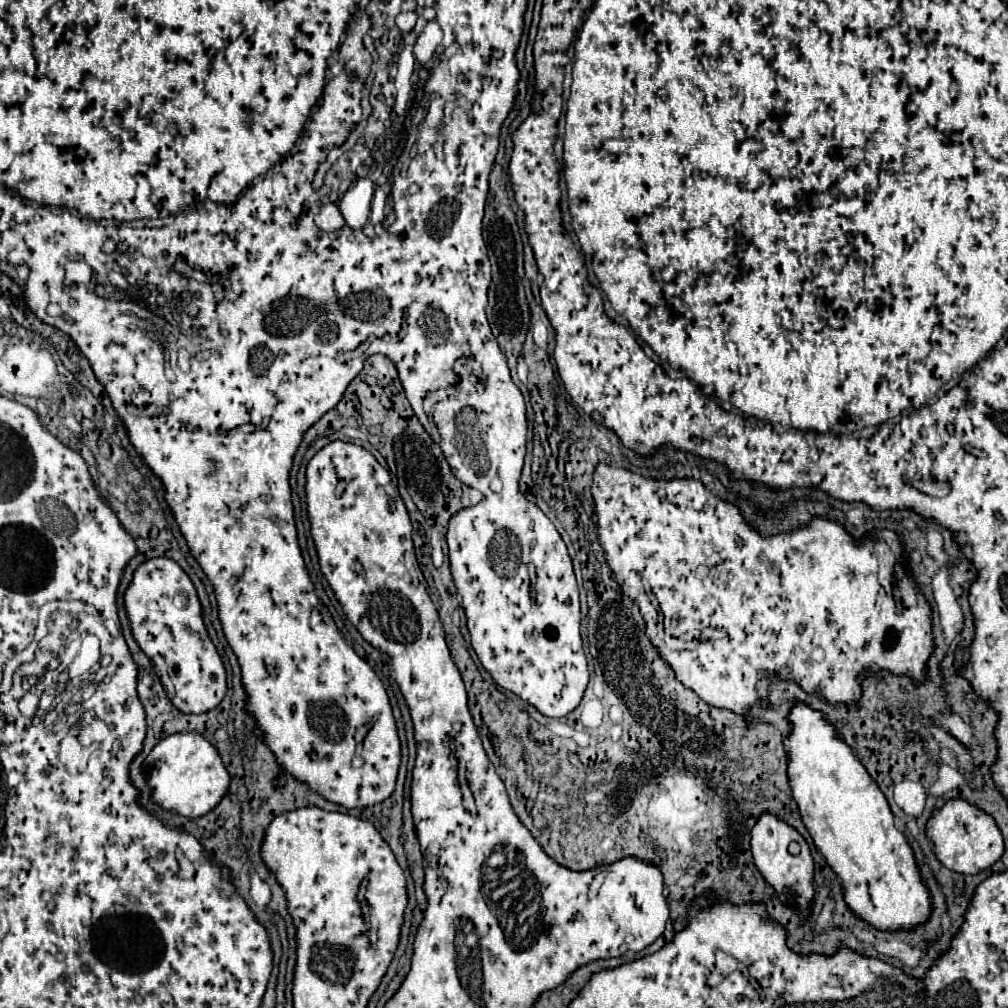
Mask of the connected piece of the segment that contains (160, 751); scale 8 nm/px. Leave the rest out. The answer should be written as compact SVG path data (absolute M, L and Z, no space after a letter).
M174 733L164 737L148 755L146 763L150 765L148 783L154 789L152 799L164 809L172 809L188 819L202 817L210 813L230 787L230 773L218 753L218 749L200 733Z

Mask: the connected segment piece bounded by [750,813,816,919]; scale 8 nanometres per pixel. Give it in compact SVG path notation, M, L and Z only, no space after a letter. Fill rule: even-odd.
M766 813L764 817L760 817L760 821L756 821L750 843L752 843L754 865L758 867L758 871L766 879L766 883L776 891L780 903L794 907L802 919L808 919L812 915L816 889L814 889L814 861L812 861L812 855L810 855L810 849L808 849L804 837L800 833L796 833L796 829L792 829L790 825L784 825L782 821L778 821L776 817L768 817L768 813ZM790 841L800 843L800 847L802 847L800 855L796 855L796 857L788 855Z

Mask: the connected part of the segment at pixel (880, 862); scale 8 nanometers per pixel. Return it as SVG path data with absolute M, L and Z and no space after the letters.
M796 705L788 719L792 721L792 735L786 741L792 795L816 849L836 873L850 911L878 931L912 931L914 927L926 923L934 911L930 889L922 881L912 847L908 845L904 833L896 829L894 815L878 785L868 777L860 761L856 761L852 749L836 737L836 729L822 719L822 713L812 711L806 705Z

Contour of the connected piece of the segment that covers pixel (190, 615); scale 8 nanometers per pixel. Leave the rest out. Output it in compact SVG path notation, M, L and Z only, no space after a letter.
M166 557L144 561L126 589L124 603L140 649L152 661L162 661L166 667L164 673L168 673L168 677L164 677L164 689L176 709L182 713L206 713L214 709L228 689L226 670L220 653L208 637L202 605L186 571Z

